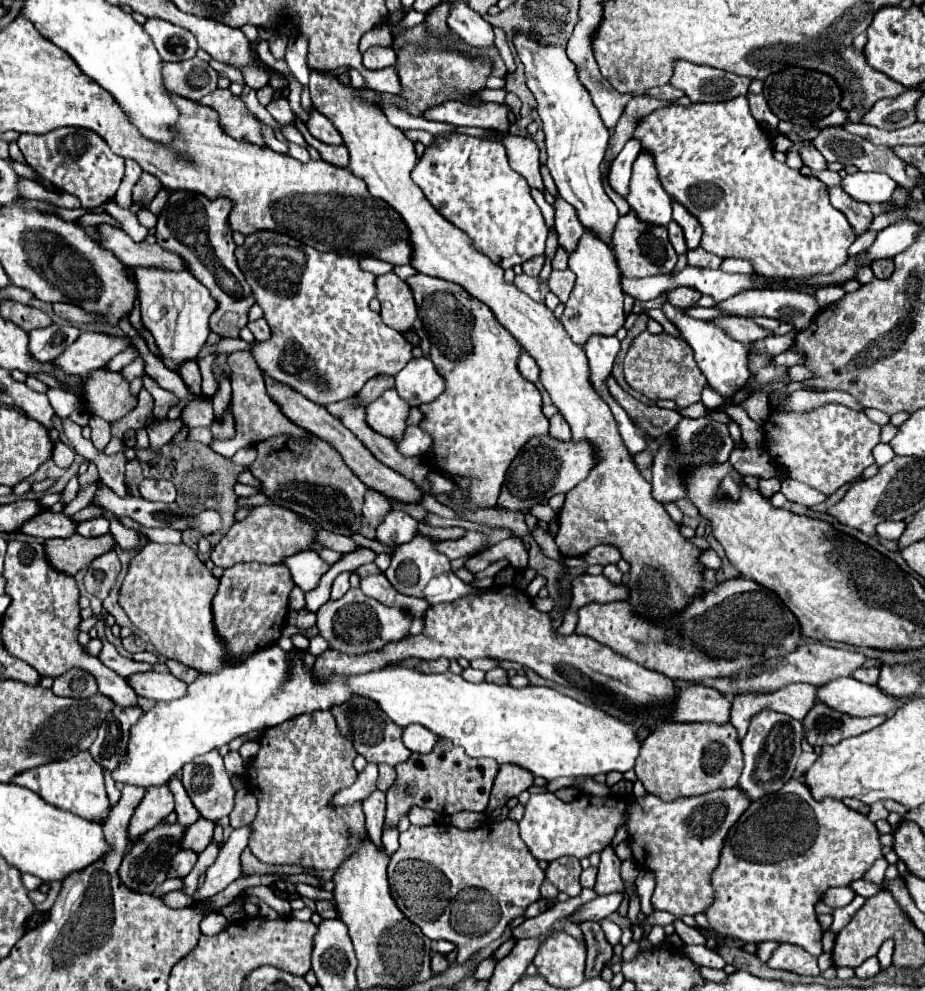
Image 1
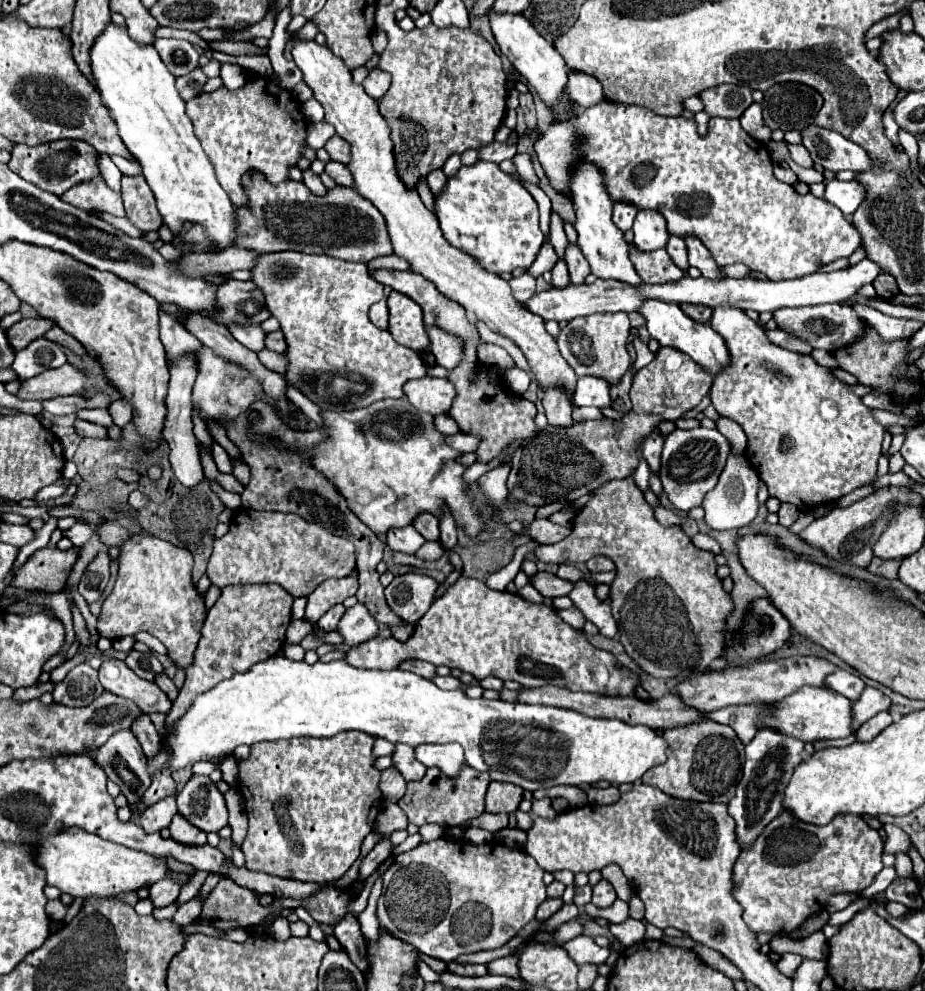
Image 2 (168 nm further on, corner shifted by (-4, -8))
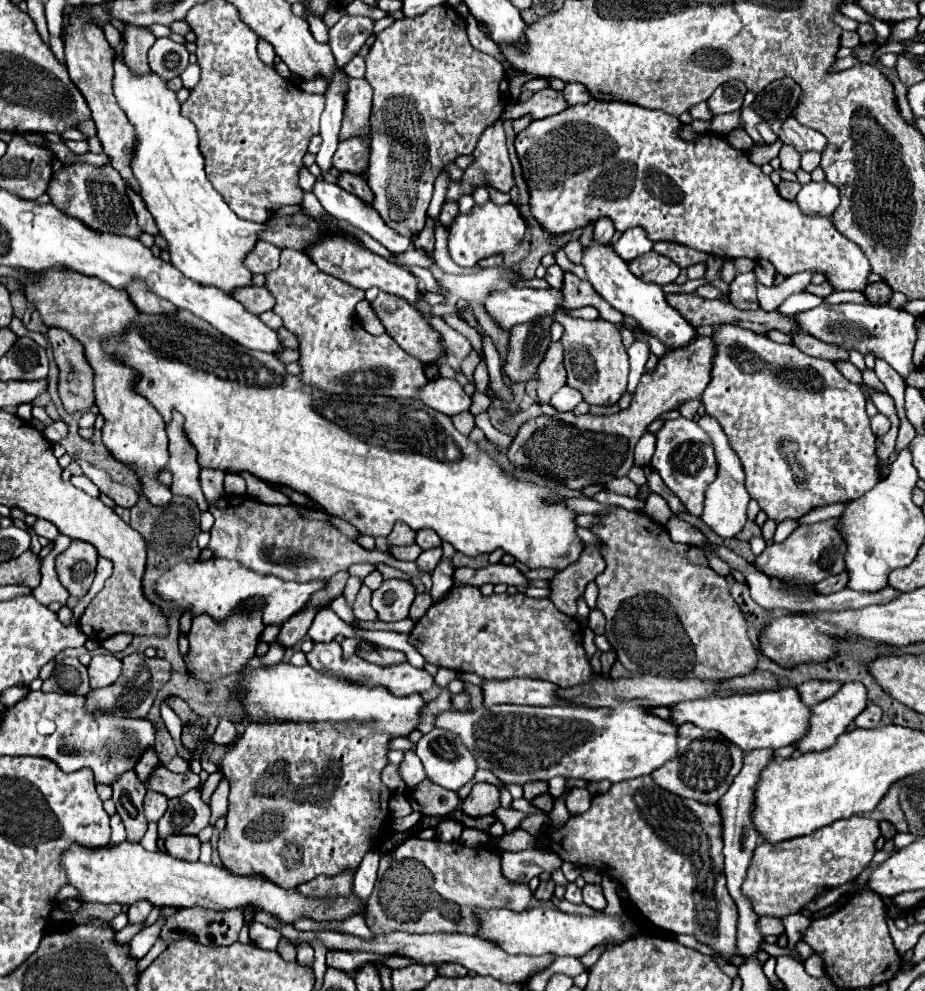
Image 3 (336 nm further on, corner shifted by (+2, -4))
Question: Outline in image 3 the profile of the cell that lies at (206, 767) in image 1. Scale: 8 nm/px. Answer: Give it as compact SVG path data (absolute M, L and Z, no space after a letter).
M190 790L168 800L168 810L158 822L158 838L166 840L172 834L196 836L210 822L210 806L200 800L198 790Z

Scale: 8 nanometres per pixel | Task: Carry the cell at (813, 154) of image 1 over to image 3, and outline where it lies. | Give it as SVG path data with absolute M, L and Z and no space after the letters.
M782 146L778 152L780 158L780 168L788 170L788 172L796 172L800 168L800 154L798 150L792 150L792 146Z

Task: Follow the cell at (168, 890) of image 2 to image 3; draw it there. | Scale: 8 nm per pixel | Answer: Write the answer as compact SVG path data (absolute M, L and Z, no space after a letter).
M136 902L128 908L128 924L142 924L146 916L150 914L152 904L150 902Z

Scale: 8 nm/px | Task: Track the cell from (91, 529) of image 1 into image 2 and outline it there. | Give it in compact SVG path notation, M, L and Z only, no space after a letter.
M76 522L70 530L64 532L64 536L68 536L72 540L72 544L80 548L80 546L84 546L94 536L94 530L86 522Z

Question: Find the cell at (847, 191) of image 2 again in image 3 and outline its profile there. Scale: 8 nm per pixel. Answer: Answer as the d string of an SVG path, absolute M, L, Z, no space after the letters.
M810 182L798 192L796 204L800 206L802 214L830 216L840 204L838 188L828 182Z

